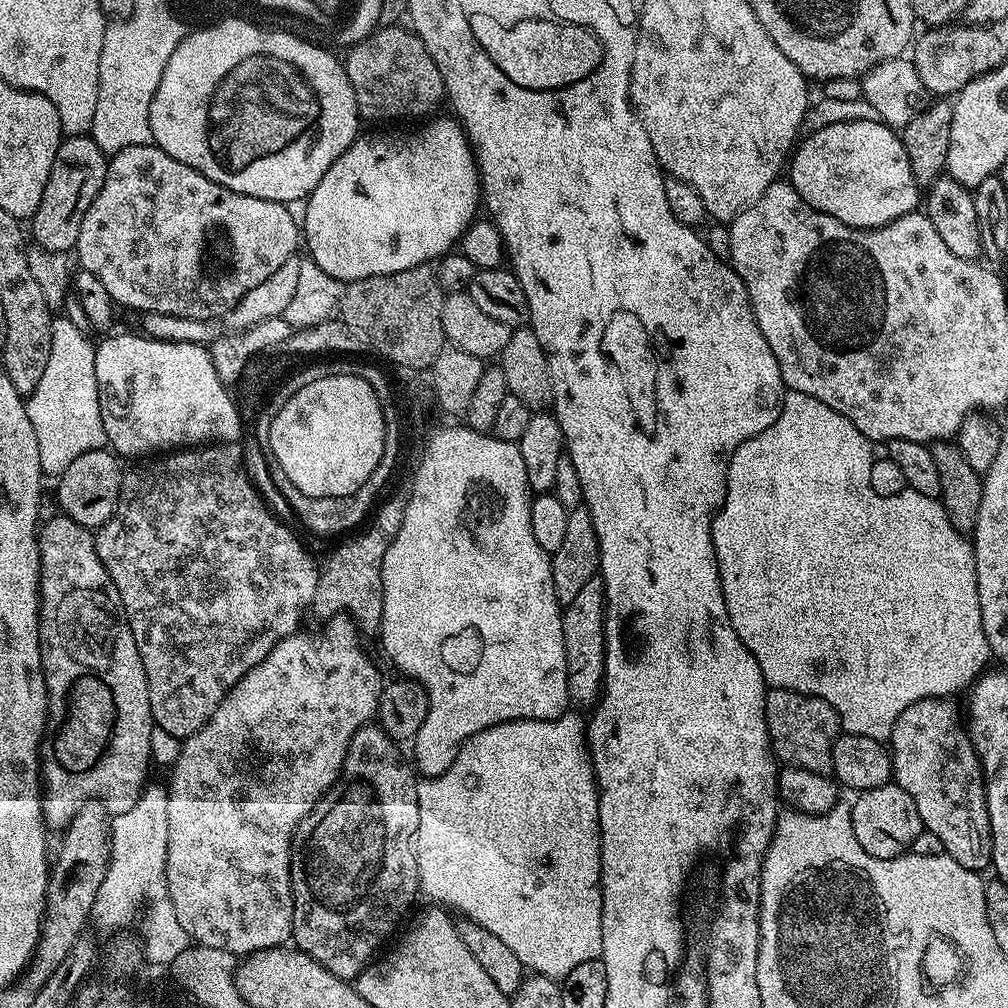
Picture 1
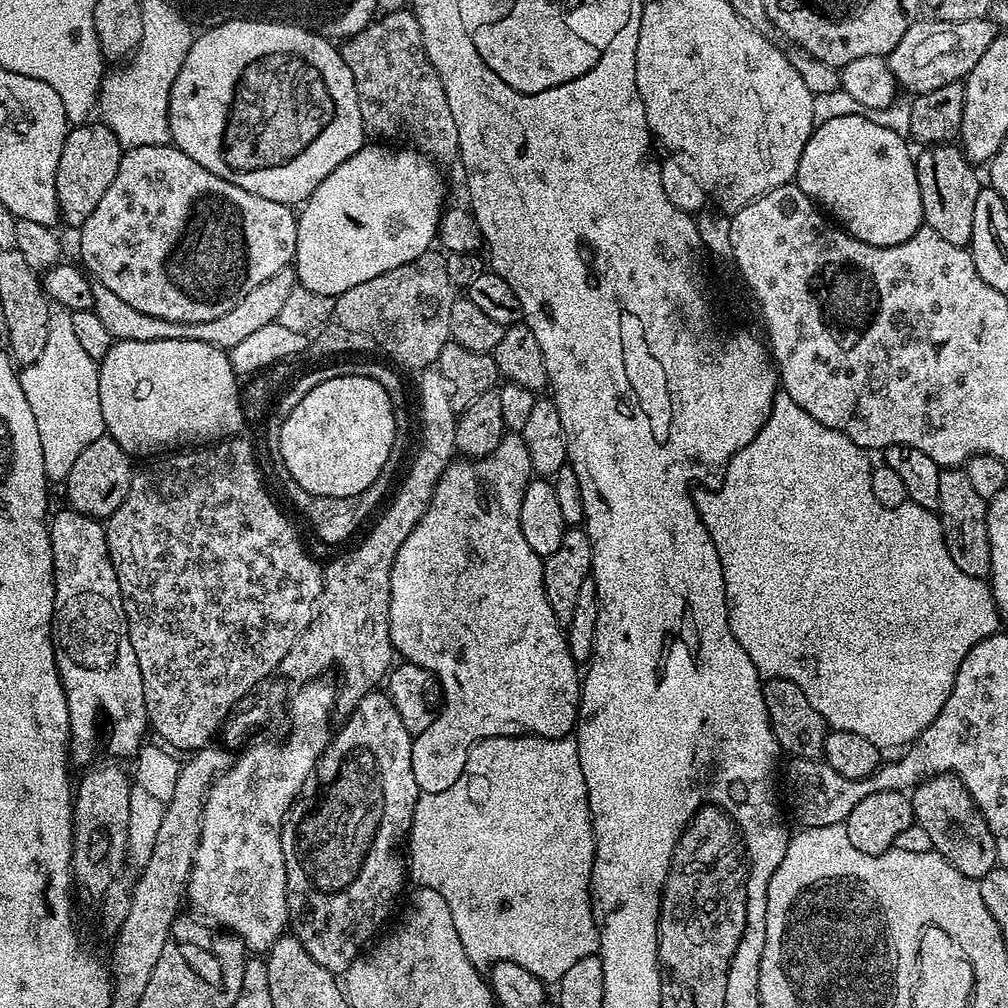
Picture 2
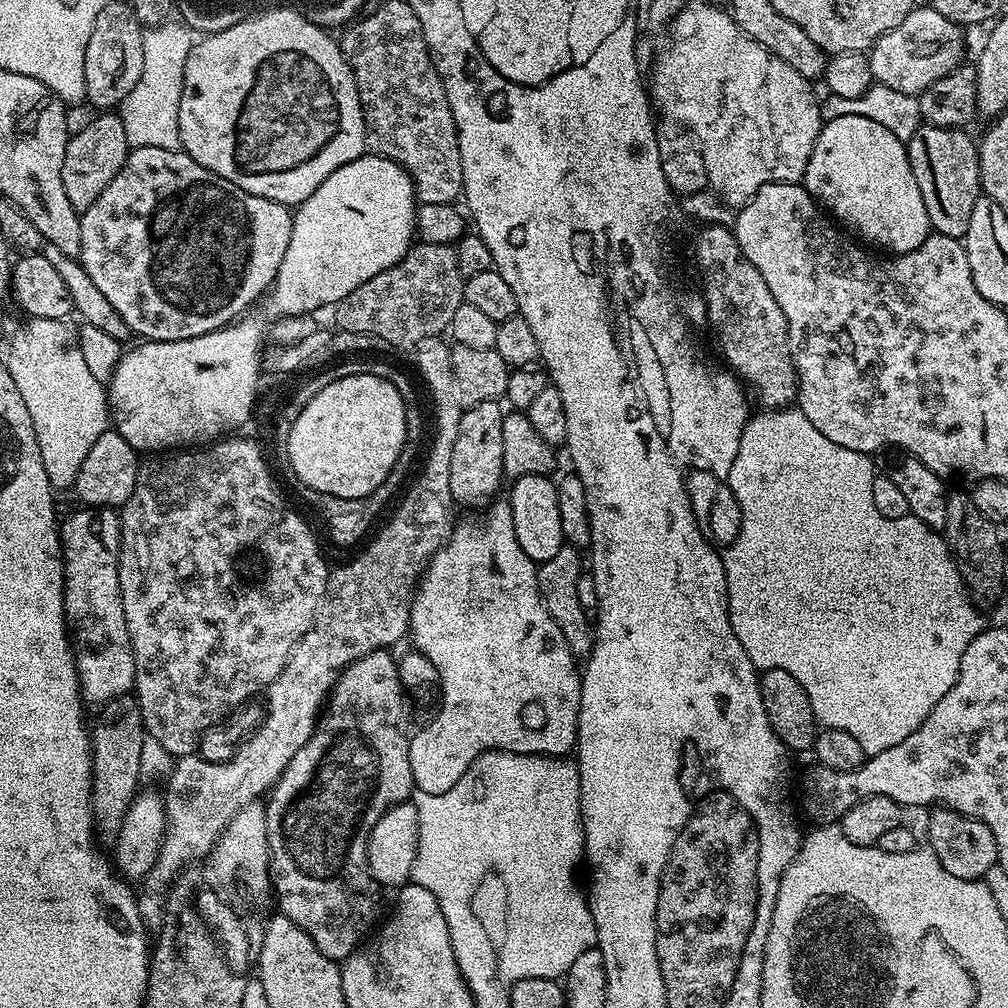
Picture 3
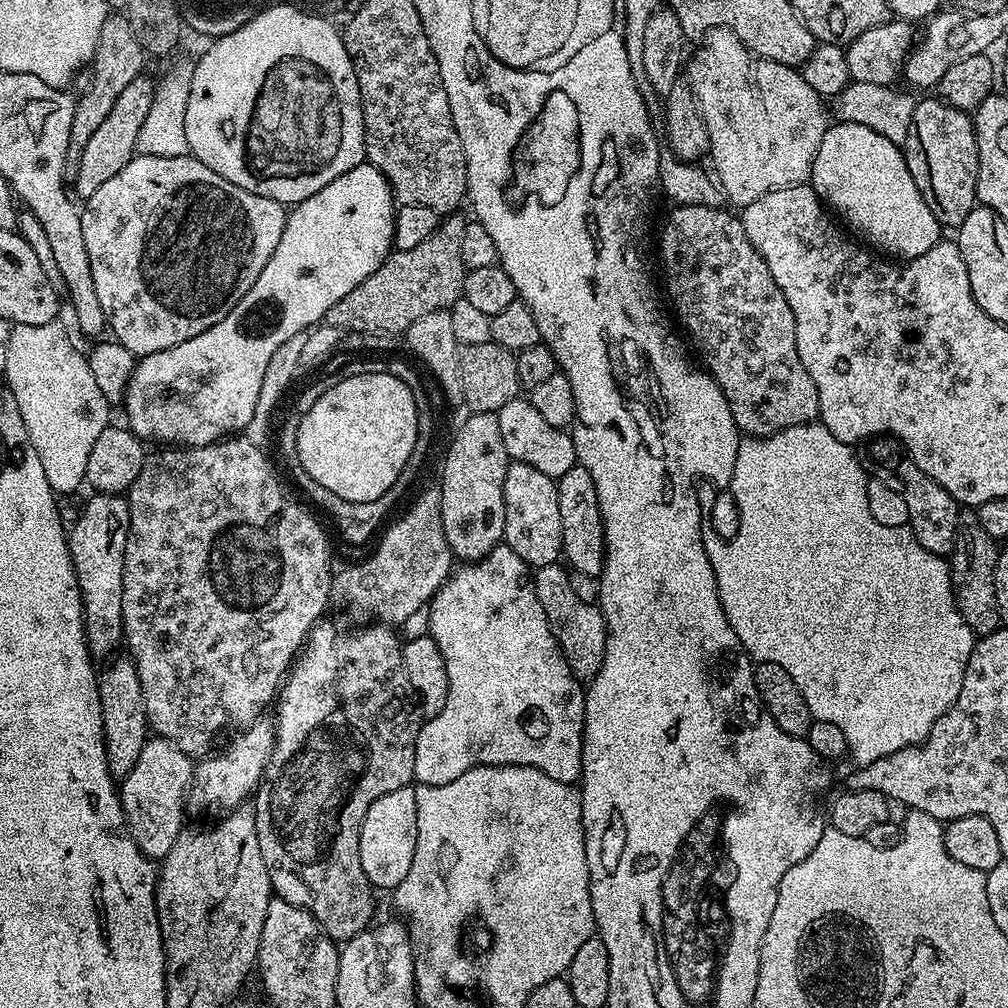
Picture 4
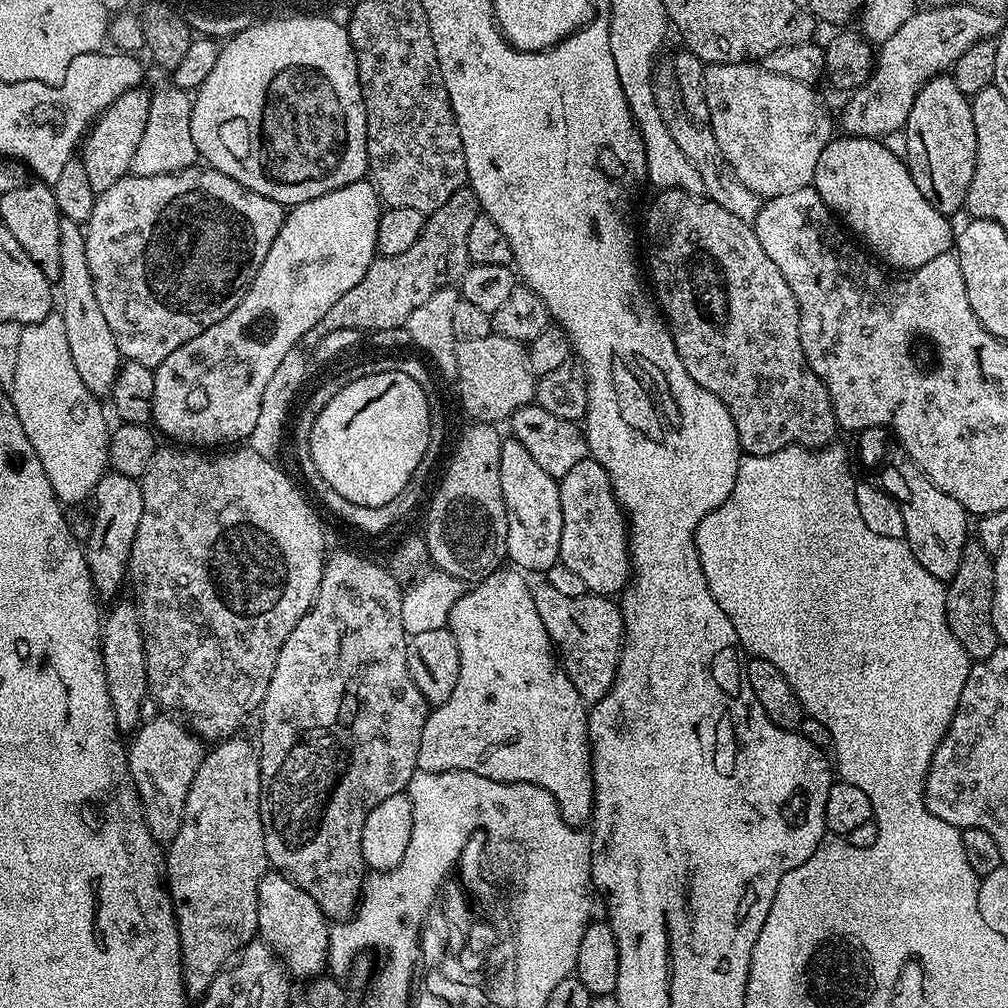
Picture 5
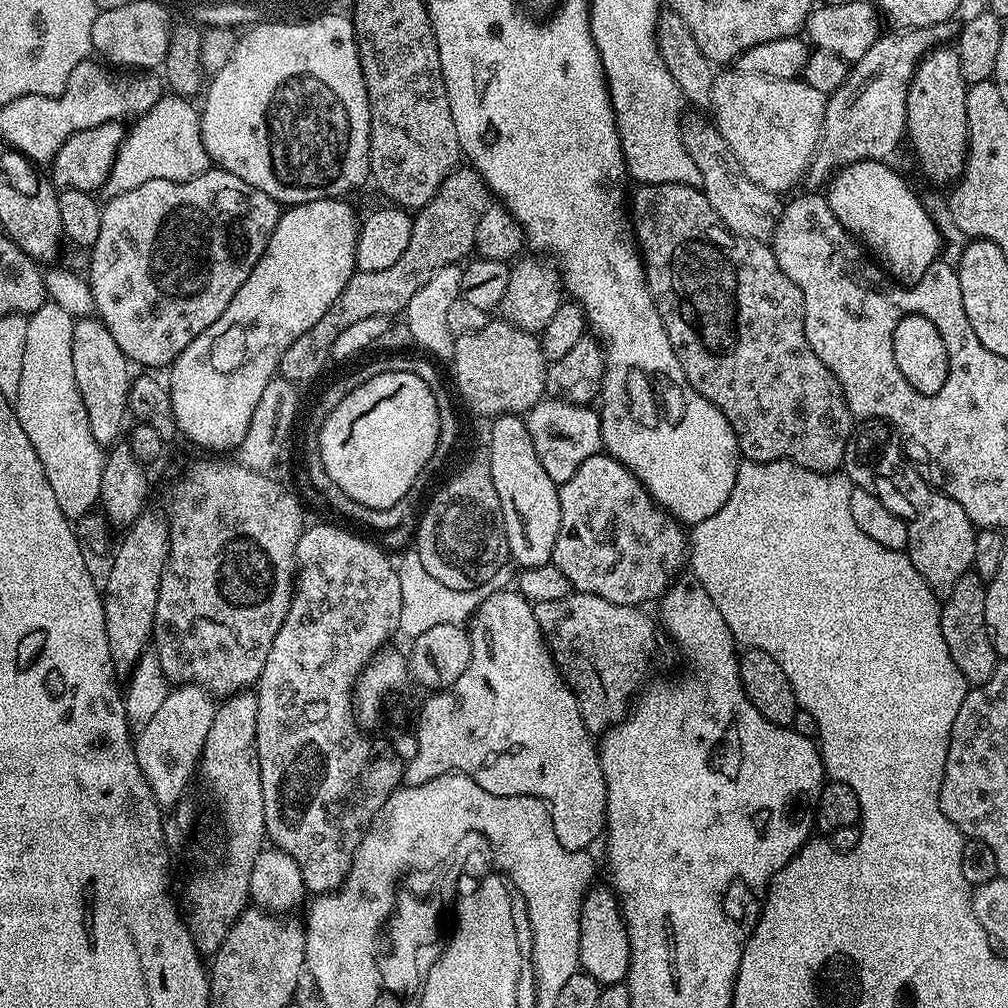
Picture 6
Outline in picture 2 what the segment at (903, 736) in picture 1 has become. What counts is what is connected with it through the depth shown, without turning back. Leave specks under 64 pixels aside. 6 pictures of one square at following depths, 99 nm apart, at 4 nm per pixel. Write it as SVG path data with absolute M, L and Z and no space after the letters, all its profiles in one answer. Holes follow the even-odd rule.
M933 774L911 789L910 799L915 823L920 824L926 834L930 834L934 851L950 862L954 870L979 882L991 868L997 867L994 834L990 834L986 818L982 818L974 798L957 776Z

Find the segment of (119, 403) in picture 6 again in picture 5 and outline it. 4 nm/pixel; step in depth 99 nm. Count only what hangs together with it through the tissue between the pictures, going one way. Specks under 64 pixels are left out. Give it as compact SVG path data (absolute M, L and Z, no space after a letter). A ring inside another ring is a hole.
M61 219L60 222L60 261L62 270L58 283L58 300L64 305L61 308L59 305L58 314L62 322L66 322L66 343L70 345L70 358L74 358L74 370L78 370L78 378L86 382L86 390L93 392L97 398L104 398L112 391L122 357L118 342L114 342L114 334L94 294L90 262L86 262L84 228L72 220Z

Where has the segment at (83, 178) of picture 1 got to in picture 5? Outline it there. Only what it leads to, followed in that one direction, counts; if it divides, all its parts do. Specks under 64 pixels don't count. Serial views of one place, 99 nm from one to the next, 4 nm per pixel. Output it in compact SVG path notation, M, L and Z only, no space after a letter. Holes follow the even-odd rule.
M144 86L127 89L105 112L96 117L83 137L78 158L84 163L90 186L94 186L97 194L129 175L134 150L138 150L138 142L142 142L142 134L146 134L146 118L150 118L152 98L149 89L146 89Z

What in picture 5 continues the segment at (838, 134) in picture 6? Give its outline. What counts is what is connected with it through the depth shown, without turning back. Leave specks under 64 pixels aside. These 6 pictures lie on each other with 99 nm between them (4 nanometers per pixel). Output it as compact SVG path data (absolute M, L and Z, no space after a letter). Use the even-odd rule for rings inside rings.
M954 2L941 8L921 7L879 45L868 81L845 99L849 100L844 104L840 120L838 116L839 127L841 124L844 127L841 129L850 136L888 138L884 136L899 133L908 121L918 90L922 90L930 78L947 73L976 40L999 37L1004 27L1004 16L977 12L968 2Z

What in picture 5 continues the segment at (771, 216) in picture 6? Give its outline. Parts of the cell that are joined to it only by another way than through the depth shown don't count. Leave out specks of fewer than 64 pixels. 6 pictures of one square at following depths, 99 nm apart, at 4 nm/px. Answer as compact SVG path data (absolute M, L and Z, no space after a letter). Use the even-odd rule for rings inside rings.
M657 70L652 73L652 85L654 86L655 105L658 106L658 114L662 114L662 122L666 122L666 130L670 130L670 138L678 145L678 150L690 158L690 166L698 170L702 178L704 195L708 199L718 202L722 210L730 210L734 218L742 218L749 222L755 221L760 209L762 198L754 194L742 181L737 180L728 164L728 159L722 154L718 146L718 138L714 138L711 127L707 123L693 120L688 114L688 109L682 106L682 94L676 85L674 74L670 70Z

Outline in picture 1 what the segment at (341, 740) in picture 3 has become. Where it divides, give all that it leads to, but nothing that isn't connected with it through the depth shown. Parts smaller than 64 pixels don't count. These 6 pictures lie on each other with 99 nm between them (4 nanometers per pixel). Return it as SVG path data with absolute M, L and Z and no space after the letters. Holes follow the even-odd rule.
M379 723L364 724L354 734L340 771L340 778L332 785L332 789L323 796L314 806L314 810L296 828L292 835L292 940L295 947L313 956L330 974L340 980L355 981L356 977L372 963L374 957L381 951L380 943L396 928L396 923L408 912L408 907L415 902L420 892L420 879L418 878L418 858L416 857L416 831L418 830L418 783L417 773L413 765L404 761L400 753L401 745L384 733Z

